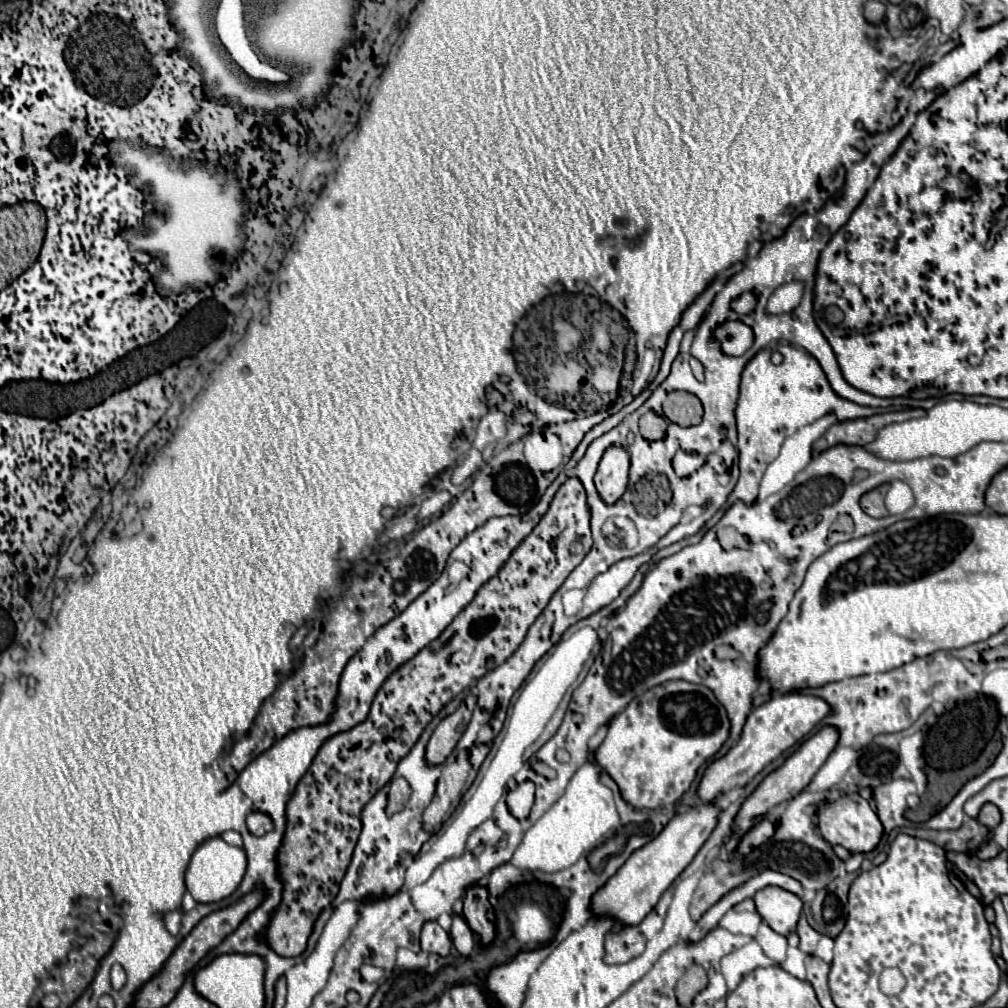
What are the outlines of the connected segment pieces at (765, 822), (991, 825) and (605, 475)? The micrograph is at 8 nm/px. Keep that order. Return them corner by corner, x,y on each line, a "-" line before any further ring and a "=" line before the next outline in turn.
764,817
760,819
754,827
750,827
750,831
746,831
746,835
742,835
736,851
738,853
750,853
754,847
762,845
764,841
768,841
774,833
774,825
772,825
772,819
770,817
=
984,803
982,805
982,811
978,813
976,819
978,819
978,823
986,825
988,829
996,829
1002,817
1000,817
1000,809
994,803
=
608,447
606,449
606,453
598,465
596,477
594,477
596,489
606,503
616,503
622,497
622,493
626,491
628,467
630,467
630,455
628,455
626,447

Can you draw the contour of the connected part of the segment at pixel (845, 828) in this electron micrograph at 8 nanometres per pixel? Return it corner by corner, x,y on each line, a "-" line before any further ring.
858,793
842,795
834,803
822,803
816,813
818,813
818,829
820,829
822,837
830,845
846,847
850,853
868,853
868,851
872,851
878,845
878,841
882,837
882,831
884,831
878,815
870,807
870,803
866,799
862,799

